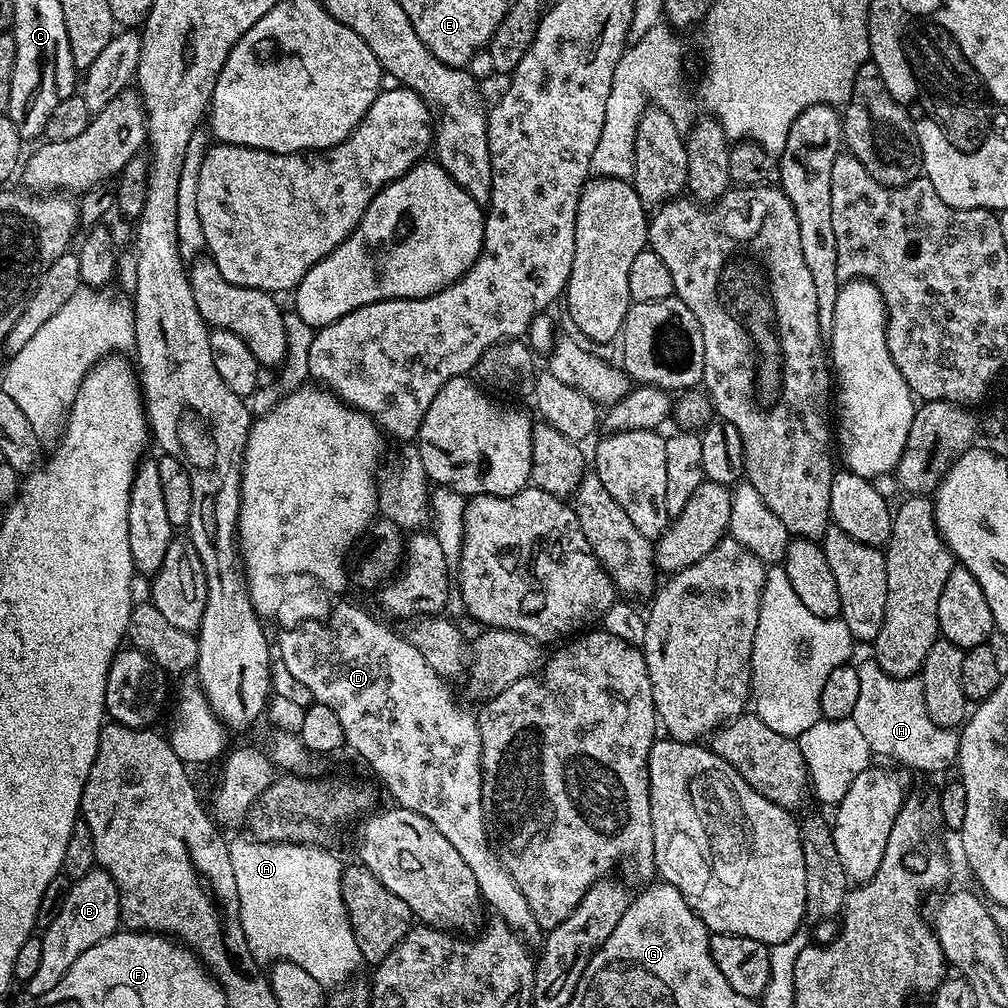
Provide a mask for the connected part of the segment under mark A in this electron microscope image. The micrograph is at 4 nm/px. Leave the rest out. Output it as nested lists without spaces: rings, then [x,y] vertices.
[[[247,838],[248,840],[232,840],[228,845],[230,850],[230,866],[234,866],[234,882],[238,882],[238,902],[240,903],[240,921],[242,922],[242,930],[246,934],[246,942],[250,946],[252,955],[257,961],[275,962],[278,960],[289,960],[298,966],[302,966],[302,970],[306,970],[306,974],[310,974],[315,978],[321,986],[339,986],[349,983],[353,979],[352,976],[359,968],[362,968],[364,959],[358,950],[358,942],[354,938],[354,930],[350,926],[350,918],[346,906],[342,902],[342,874],[345,865],[340,864],[340,860],[334,853],[328,852],[327,847],[317,846],[315,844],[271,844],[265,840],[255,838]]]

